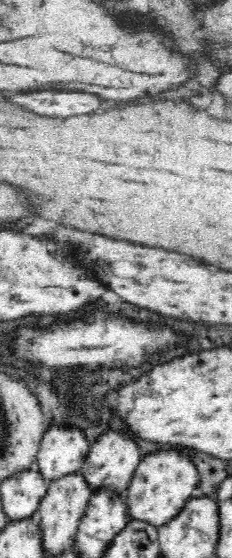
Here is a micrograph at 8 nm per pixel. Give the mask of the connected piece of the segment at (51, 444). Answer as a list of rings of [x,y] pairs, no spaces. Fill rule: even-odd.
[[[52,426],[43,436],[36,463],[39,476],[48,484],[79,472],[91,444],[80,433],[80,428]]]

